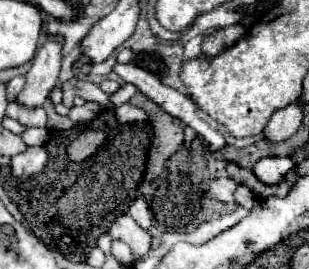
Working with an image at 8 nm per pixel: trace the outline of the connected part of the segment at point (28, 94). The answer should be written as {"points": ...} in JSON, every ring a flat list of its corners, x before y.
{"points":[[48,37,50,41,40,47,32,59,32,67,26,73,26,85,18,93,16,103,36,109,42,107,52,91,58,85,58,71,60,71,60,39]]}

